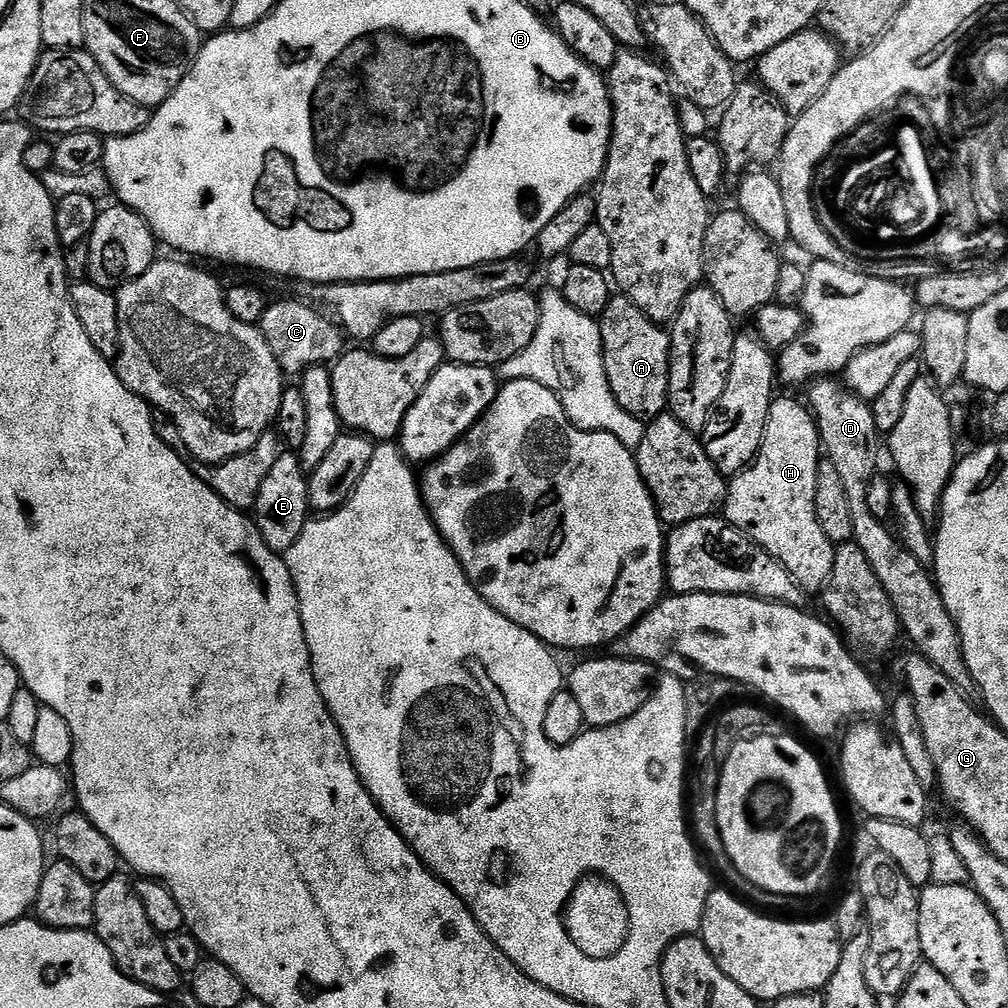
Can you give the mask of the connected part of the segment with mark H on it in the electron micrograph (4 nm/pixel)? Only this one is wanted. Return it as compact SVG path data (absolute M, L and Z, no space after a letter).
M777 395L773 399L770 414L766 418L766 430L760 452L743 472L731 477L722 516L749 540L753 540L760 548L780 560L805 593L812 594L819 593L828 583L836 550L826 538L826 534L822 534L822 526L818 526L816 513L816 483L822 459L820 429L816 426L816 417L801 401L800 404L792 396Z

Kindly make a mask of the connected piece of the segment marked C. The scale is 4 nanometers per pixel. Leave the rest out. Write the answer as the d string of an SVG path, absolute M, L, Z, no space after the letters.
M280 300L277 304L276 301L269 303L258 327L270 346L281 372L289 377L296 375L299 377L310 368L331 365L340 359L346 348L343 331L315 307L307 308L300 300Z

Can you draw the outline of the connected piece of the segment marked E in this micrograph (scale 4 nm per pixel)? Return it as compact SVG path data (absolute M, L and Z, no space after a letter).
M292 450L281 451L278 462L274 462L270 474L266 474L262 490L258 490L254 519L256 529L270 550L283 554L290 550L290 546L294 546L294 542L298 542L298 534L302 534L304 525L310 519L308 478L309 473L300 465L299 455Z

